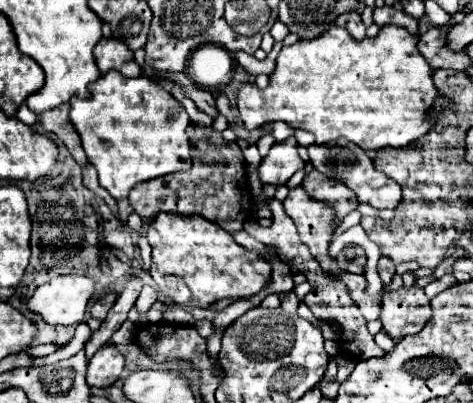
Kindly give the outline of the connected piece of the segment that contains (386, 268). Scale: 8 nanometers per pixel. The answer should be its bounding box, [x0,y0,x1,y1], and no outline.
[378,257,396,285]

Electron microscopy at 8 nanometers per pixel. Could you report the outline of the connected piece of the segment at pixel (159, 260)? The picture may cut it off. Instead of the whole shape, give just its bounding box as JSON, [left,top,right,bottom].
[146,213,270,309]

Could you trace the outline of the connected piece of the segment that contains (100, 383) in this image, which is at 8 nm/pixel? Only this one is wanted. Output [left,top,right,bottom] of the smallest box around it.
[86,345,124,387]

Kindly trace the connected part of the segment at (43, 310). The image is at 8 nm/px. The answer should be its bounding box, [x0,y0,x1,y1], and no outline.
[28,275,94,325]

